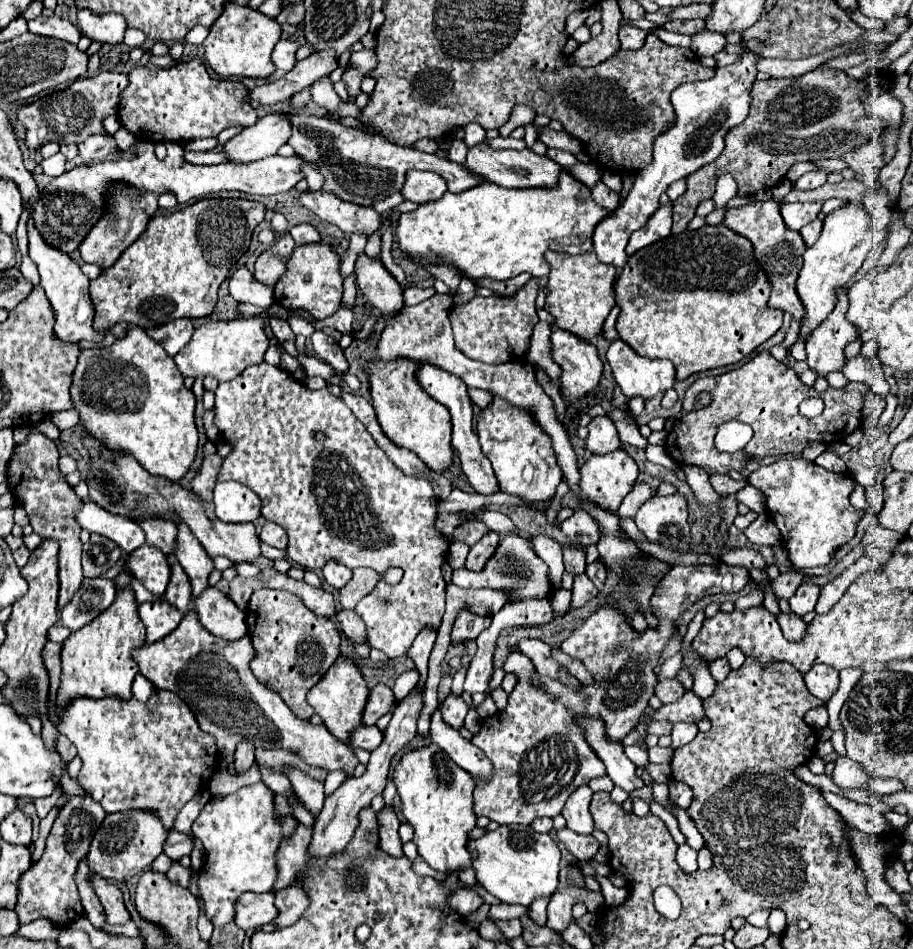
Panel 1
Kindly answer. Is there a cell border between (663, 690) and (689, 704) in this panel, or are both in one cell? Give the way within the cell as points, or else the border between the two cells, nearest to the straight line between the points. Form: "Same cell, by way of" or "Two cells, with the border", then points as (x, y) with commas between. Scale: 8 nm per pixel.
Two cells, with the border (664, 705), (669, 705), (675, 703), (677, 700), (680, 700), (680, 697), (683, 697), (684, 692)

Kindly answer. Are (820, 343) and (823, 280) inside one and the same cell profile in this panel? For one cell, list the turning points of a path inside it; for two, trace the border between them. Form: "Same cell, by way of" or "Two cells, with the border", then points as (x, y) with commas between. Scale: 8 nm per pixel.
Two cells, with the border (806, 341), (810, 339), (815, 328), (818, 328), (831, 315), (831, 312), (833, 312), (838, 304), (838, 291), (845, 287)

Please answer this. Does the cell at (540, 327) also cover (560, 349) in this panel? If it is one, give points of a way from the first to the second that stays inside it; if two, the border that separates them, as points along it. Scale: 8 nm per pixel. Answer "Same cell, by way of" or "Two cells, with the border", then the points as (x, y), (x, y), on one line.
Two cells, with the border (552, 327), (552, 332), (549, 341), (549, 355), (553, 359), (553, 362), (559, 365), (560, 376), (558, 381)

